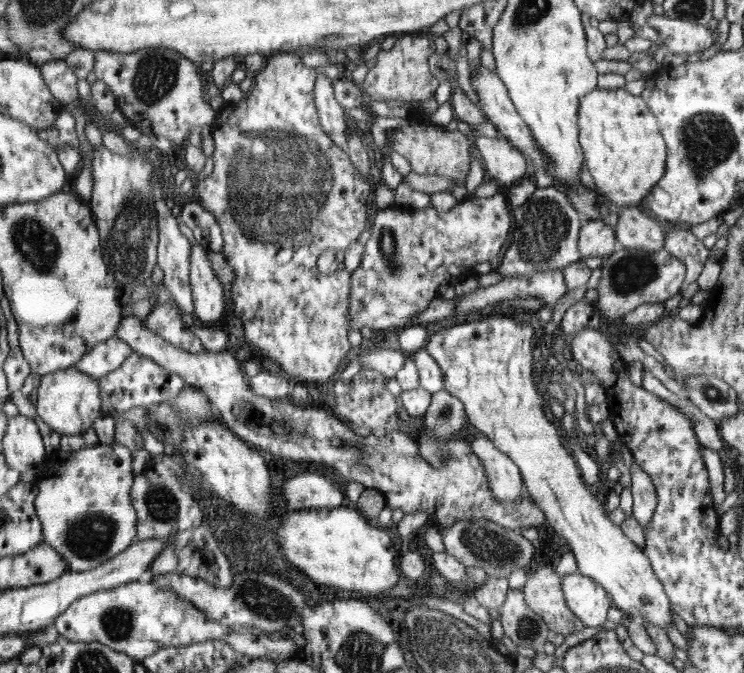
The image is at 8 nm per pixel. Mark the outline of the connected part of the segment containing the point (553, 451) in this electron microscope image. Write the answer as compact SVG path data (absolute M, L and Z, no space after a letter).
M516 314L511 317L504 315L434 332L424 349L440 366L444 376L444 388L464 403L468 422L486 436L498 451L506 454L518 466L524 487L532 496L534 503L542 510L542 514L546 516L546 525L552 526L554 532L562 540L567 540L570 545L578 572L605 586L611 594L610 597L614 599L614 606L628 612L635 620L646 619L662 627L666 632L668 627L674 624L673 604L664 589L664 584L656 578L657 574L652 572L652 560L648 560L649 556L642 552L643 548L638 548L628 536L624 536L620 525L616 526L610 522L610 518L606 518L602 502L588 490L588 485L582 482L572 452L568 452L563 440L560 440L552 420L544 416L542 400L532 380L534 354L530 342L533 341L533 336L533 326L528 325L527 321L520 322Z

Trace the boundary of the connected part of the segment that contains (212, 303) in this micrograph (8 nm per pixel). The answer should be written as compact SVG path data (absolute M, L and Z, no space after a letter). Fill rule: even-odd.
M194 245L189 256L193 315L198 322L212 325L221 321L224 310L224 288L214 274L209 254L202 245Z

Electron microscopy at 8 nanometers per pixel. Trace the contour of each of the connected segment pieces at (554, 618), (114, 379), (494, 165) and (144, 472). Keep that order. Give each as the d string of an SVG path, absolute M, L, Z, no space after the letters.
M544 566L538 572L530 574L523 593L530 609L546 623L550 633L567 636L584 628L569 609L562 580L552 568Z
M136 352L130 354L122 366L106 374L104 377L100 378L99 381L101 382L101 396L104 399L102 401L102 410L108 415L112 415L116 412L126 412L130 410L130 408L134 408L134 406L147 407L148 405L158 404L162 401L172 400L172 398L182 390L185 383L183 378L171 374L167 369L162 369L156 362L147 359L143 355L140 356Z
M474 134L473 140L476 150L484 160L488 174L499 185L514 185L530 175L528 158L506 138L502 136L491 138Z
M122 419L116 422L115 427L114 443L133 450L133 467L136 476L133 482L132 498L139 520L136 540L156 537L163 539L200 525L202 521L200 506L194 501L194 496L185 490L182 482L178 481L177 471L169 466L164 454L152 456L144 447L142 434L130 420Z

